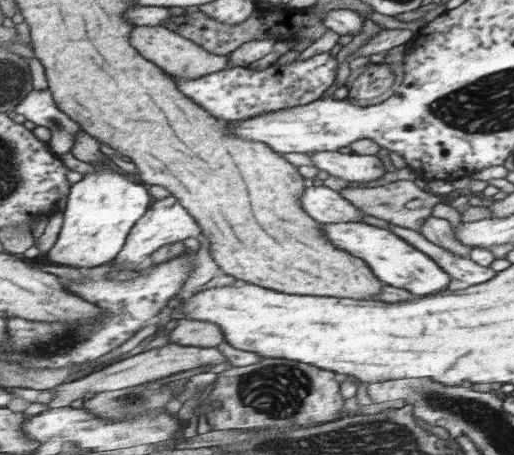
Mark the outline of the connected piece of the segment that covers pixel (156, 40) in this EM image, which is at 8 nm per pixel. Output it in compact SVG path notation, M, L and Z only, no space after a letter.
M161 25L137 26L135 32L132 33L132 39L132 44L146 58L156 62L157 65L160 65L173 77L181 76L196 80L231 67L231 57L228 57L228 55L213 53L205 46L199 45L196 41L185 37L184 34L180 34L178 31L171 31L171 29Z

